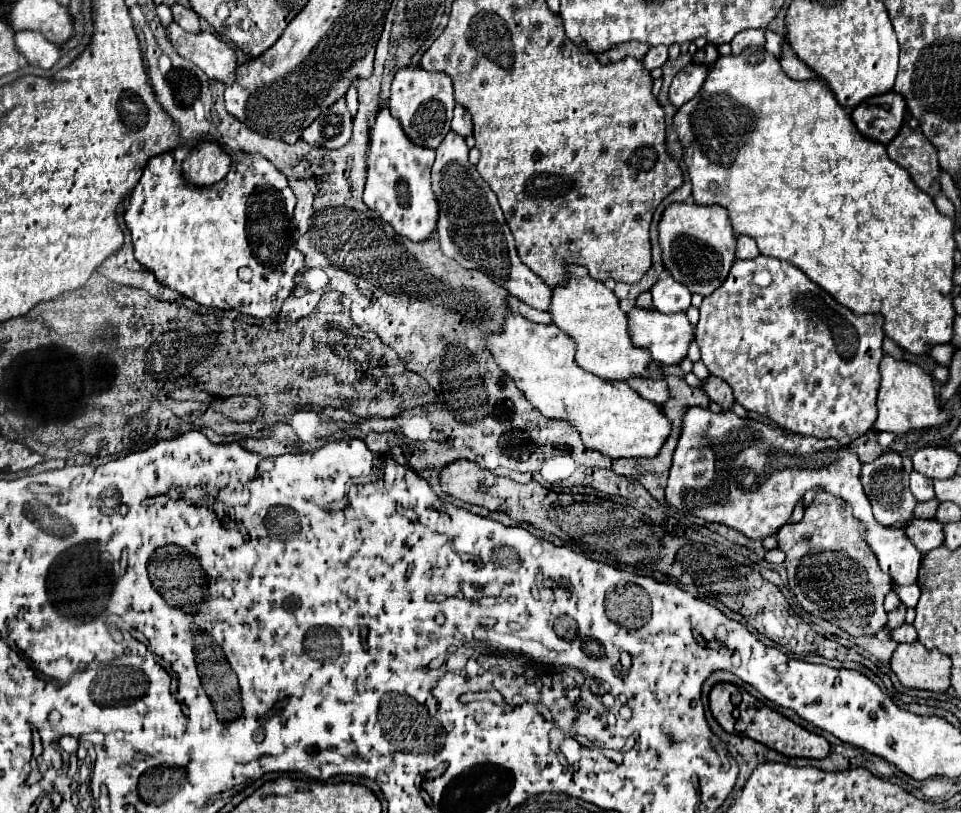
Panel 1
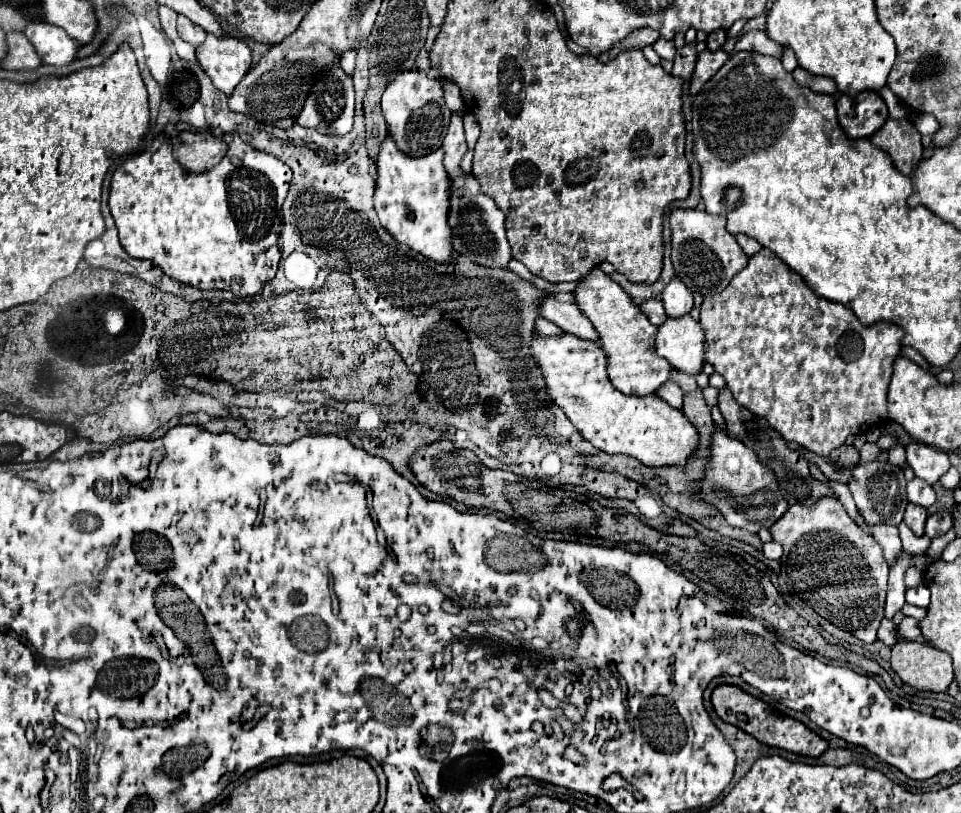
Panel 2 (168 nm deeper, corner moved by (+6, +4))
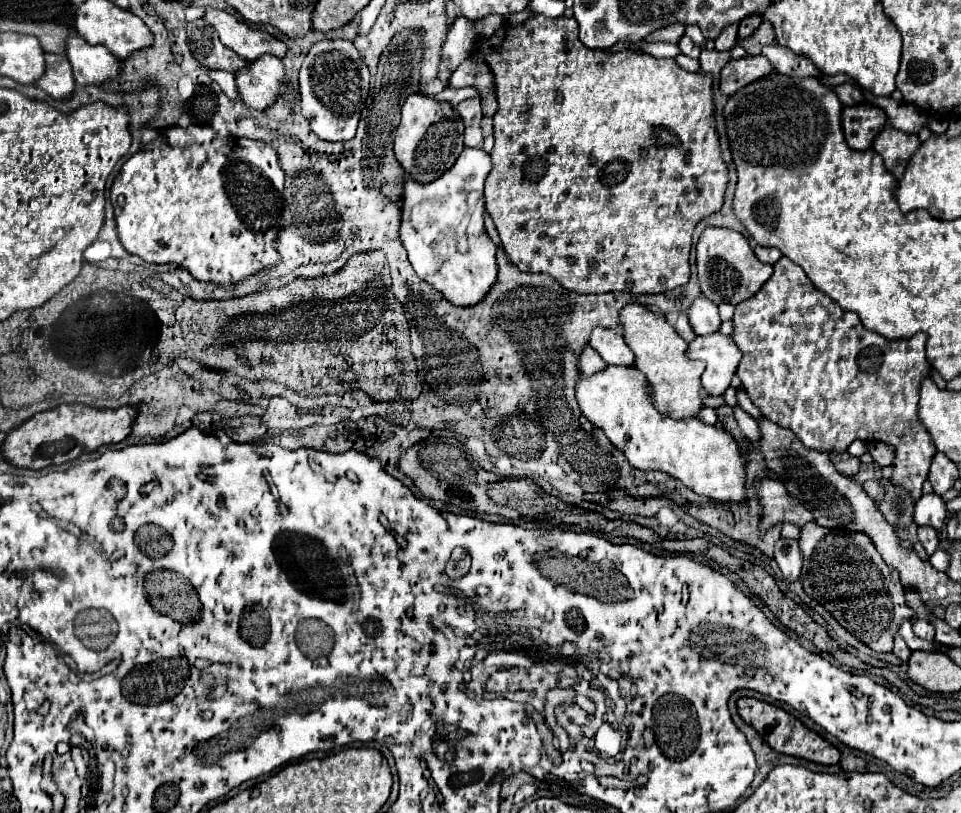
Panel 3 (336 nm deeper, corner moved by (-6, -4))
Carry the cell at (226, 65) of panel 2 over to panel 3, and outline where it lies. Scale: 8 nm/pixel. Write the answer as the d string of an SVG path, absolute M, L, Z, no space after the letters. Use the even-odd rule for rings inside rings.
M263 55L251 61L243 71L235 73L235 83L243 105L263 111L275 101L281 91L281 83L285 83L281 59L275 55Z

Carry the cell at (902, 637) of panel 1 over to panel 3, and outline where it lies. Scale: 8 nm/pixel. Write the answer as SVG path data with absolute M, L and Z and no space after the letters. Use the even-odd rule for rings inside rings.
M915 619L913 621L913 633L921 639L927 639L927 641L933 641L935 637L935 627L929 623L929 621L921 621L921 619Z

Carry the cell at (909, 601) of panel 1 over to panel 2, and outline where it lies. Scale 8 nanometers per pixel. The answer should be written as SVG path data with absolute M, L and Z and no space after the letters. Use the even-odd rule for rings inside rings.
M919 585L919 587L907 589L907 603L917 605L917 607L929 607L929 603L931 603L929 587L927 585Z

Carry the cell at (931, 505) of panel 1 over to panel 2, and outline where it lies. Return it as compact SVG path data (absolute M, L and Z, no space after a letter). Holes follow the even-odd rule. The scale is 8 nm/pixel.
M907 505L905 509L905 517L903 521L907 523L907 527L917 535L917 537L923 537L923 531L925 531L925 521L927 521L927 511L923 507L915 507L915 505Z

